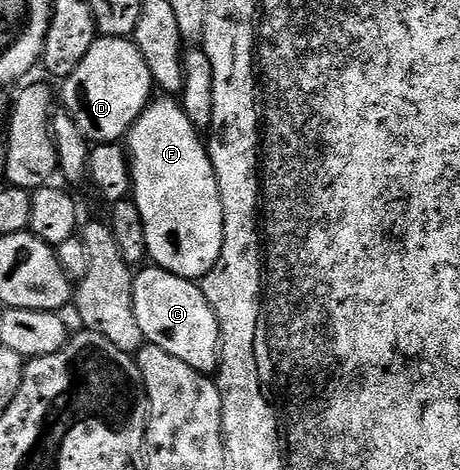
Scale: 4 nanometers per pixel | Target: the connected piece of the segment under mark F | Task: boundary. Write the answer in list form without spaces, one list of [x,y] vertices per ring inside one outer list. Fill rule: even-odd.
[[[159,97],[148,103],[125,136],[125,150],[131,169],[131,189],[141,222],[145,225],[145,245],[150,262],[182,279],[202,280],[221,257],[223,248],[223,206],[219,182],[211,164],[209,147],[189,121],[182,102],[175,97]]]

